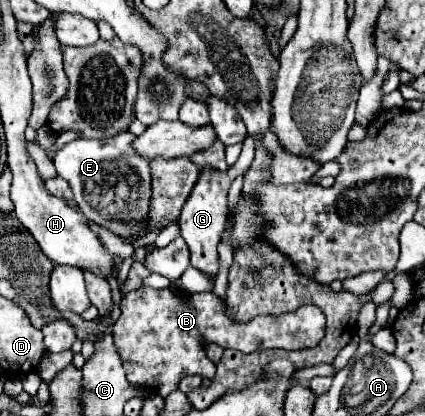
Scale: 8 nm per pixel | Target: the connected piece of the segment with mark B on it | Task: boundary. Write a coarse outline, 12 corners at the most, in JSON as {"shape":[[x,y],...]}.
{"shape":[[205,291],[128,292],[114,324],[126,380],[160,396],[214,376],[204,344],[304,350],[318,308],[246,324]]}

